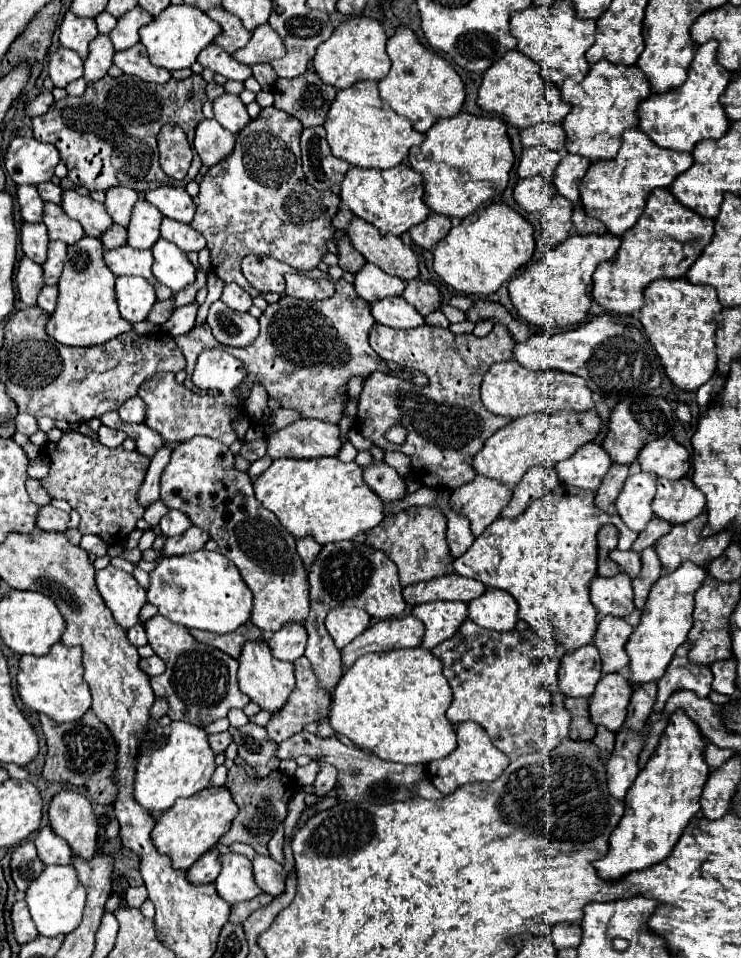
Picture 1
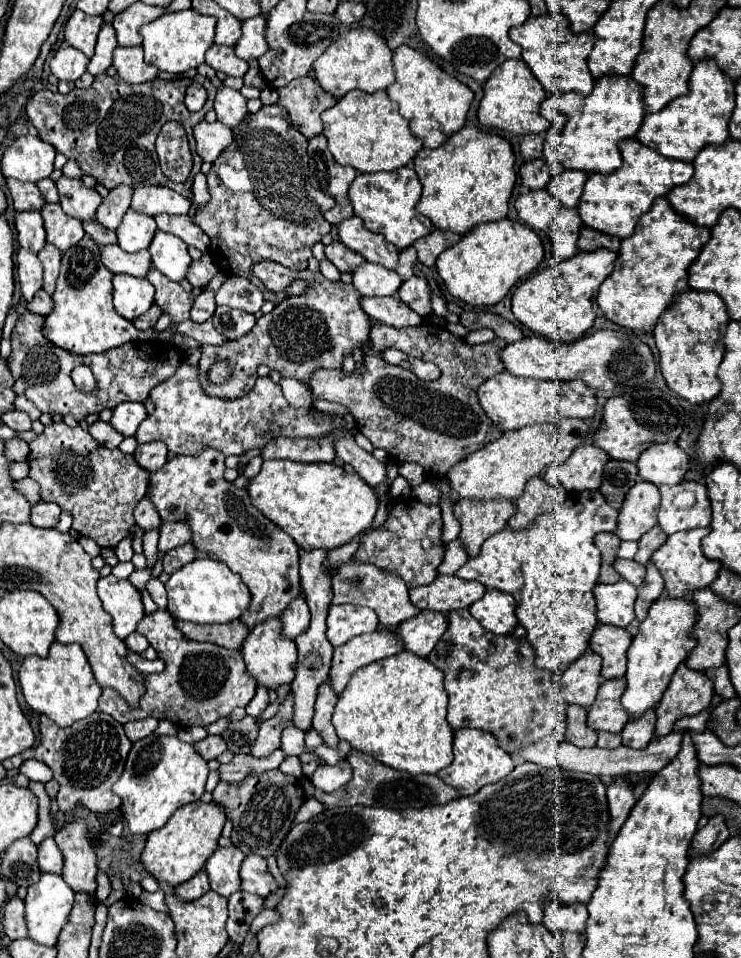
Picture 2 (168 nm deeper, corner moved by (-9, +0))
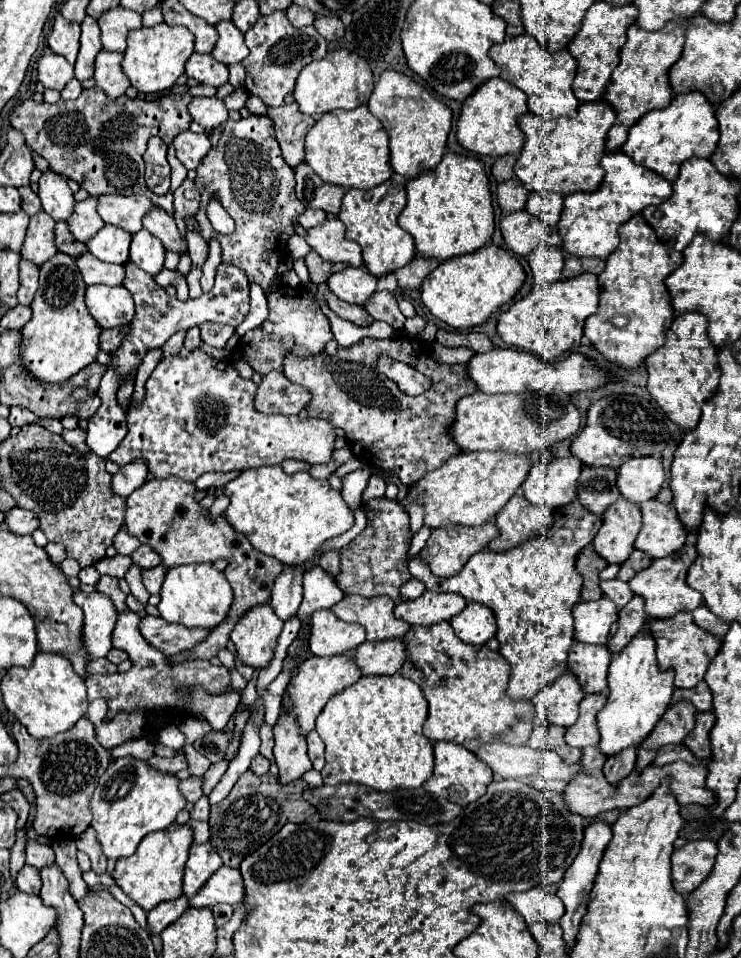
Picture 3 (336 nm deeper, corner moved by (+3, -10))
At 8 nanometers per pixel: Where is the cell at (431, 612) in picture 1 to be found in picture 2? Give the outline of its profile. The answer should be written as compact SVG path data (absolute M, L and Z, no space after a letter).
M422 611L396 627L398 635L404 639L404 647L420 657L430 655L446 629L448 615L440 611Z

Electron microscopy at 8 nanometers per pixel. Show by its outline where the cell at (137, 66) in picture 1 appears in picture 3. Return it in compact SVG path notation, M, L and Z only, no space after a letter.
M102 49L96 55L94 81L112 99L122 97L124 91L130 87L126 75L120 69L120 63L122 63L122 53L110 53Z

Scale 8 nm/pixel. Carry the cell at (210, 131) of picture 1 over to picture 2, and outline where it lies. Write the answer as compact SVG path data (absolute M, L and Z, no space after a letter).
M202 121L198 127L194 127L194 137L196 137L196 149L202 161L214 163L218 155L232 143L232 129L224 127L224 123L214 121Z

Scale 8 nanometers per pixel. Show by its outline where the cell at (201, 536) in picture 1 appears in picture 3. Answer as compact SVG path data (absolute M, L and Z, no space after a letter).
M158 565L158 567L154 567L154 569L144 571L144 573L142 573L142 583L144 583L146 591L148 591L148 593L158 593L160 587L162 587L164 575L166 575L164 565Z

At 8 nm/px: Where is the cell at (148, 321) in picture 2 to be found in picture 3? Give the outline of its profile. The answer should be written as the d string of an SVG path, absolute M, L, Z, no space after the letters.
M112 327L112 329L102 329L100 333L100 349L106 351L106 353L112 353L120 347L122 339L126 337L126 331L128 327Z

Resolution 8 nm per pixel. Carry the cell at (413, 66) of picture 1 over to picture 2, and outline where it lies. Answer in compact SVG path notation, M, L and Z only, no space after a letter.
M400 45L394 51L394 69L396 81L386 89L386 93L394 103L398 103L400 115L408 119L412 133L424 141L424 147L438 147L464 125L474 99L468 85L442 71L430 57L408 45Z

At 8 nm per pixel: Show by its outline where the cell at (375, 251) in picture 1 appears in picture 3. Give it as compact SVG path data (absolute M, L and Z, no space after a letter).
M330 215L322 225L308 229L304 239L324 261L362 267L360 245L356 245L356 241L348 241L344 231L344 223Z

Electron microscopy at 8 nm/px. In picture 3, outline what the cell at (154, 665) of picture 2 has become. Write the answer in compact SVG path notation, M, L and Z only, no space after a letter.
M92 659L86 663L88 673L116 673L116 665L108 659Z

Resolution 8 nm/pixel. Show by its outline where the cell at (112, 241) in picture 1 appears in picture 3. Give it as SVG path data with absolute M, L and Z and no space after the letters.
M58 221L56 227L54 227L54 239L56 239L56 247L58 251L70 255L70 257L78 257L82 253L86 253L86 245L76 241L70 231L68 231L68 225L64 221Z

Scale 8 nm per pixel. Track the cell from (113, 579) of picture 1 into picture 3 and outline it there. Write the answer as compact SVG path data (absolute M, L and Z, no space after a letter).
M98 591L74 595L74 603L84 611L82 641L90 659L106 657L112 649L112 629L116 625L118 611L114 609L108 597L102 597Z

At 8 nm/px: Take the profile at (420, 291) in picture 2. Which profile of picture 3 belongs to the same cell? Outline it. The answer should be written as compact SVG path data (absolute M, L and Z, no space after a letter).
M388 291L374 293L370 297L370 301L366 301L366 305L362 305L362 307L366 309L368 315L372 315L374 321L386 321L394 329L402 329L404 327L406 317L400 313L394 295L388 293Z

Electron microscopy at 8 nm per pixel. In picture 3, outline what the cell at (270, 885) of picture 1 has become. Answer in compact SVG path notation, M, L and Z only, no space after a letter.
M220 867L212 877L204 883L196 897L190 897L190 907L214 907L218 903L238 905L244 899L244 883L238 869Z

